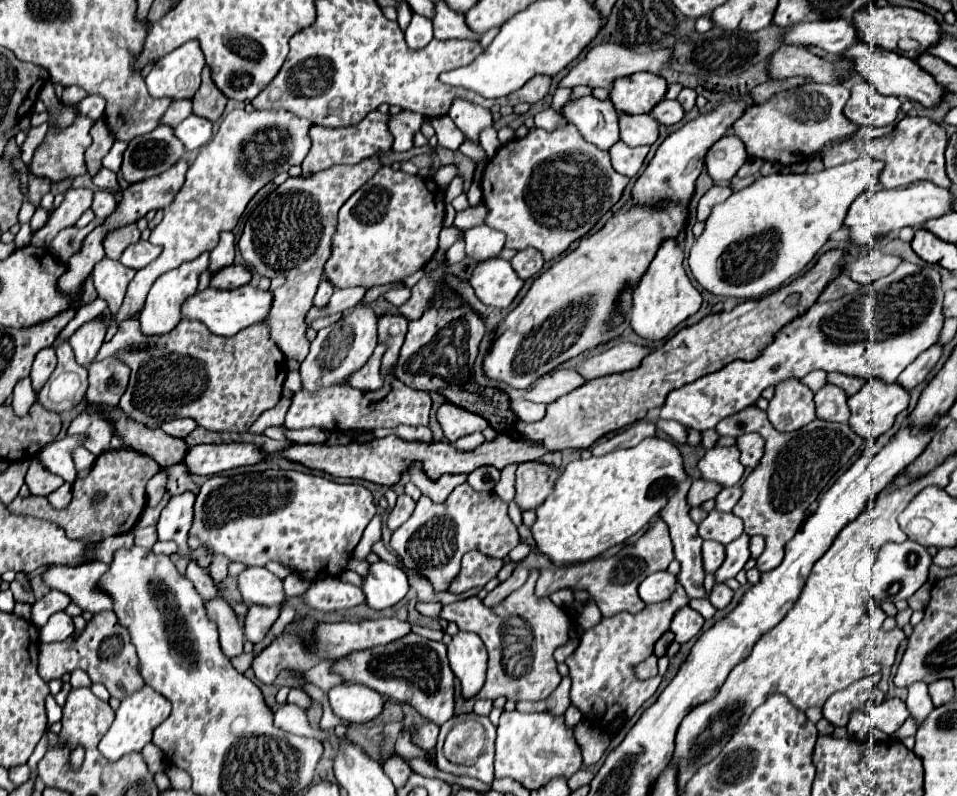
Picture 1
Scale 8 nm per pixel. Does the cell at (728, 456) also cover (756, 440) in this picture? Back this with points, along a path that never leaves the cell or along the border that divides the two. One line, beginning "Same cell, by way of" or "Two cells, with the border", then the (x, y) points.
Two cells, with the border (735, 444), (736, 447), (738, 447), (738, 449), (740, 450), (740, 461), (742, 462), (742, 465), (744, 465), (745, 468)

